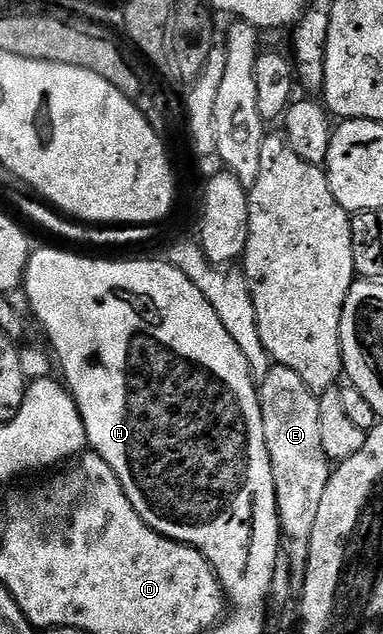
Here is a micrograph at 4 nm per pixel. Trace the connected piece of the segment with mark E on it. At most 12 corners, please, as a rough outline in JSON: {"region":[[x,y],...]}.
{"region":[[292,369],[258,387],[291,581],[306,580],[332,470],[319,396]]}

